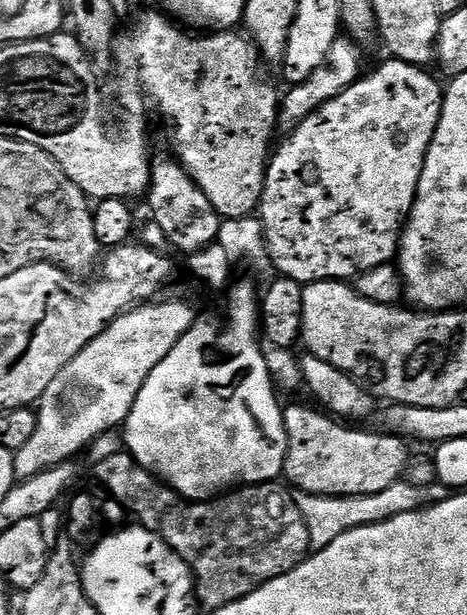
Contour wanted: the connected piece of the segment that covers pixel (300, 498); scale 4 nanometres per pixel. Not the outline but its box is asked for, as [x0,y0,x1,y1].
[293,479,451,551]

